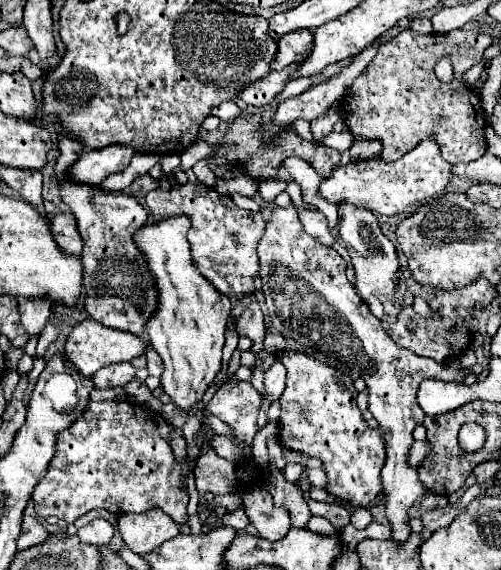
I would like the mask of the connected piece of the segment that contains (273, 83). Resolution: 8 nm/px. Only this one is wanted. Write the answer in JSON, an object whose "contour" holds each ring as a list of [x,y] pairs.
{"contour":[[[289,65],[287,69],[283,71],[273,71],[269,73],[267,77],[255,81],[255,85],[247,85],[247,89],[241,89],[239,91],[239,99],[245,101],[247,105],[253,105],[253,107],[263,107],[267,103],[273,101],[273,97],[285,87],[289,75],[297,69],[299,65]]]}

